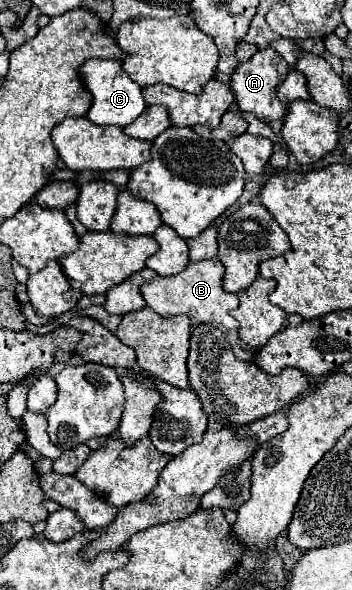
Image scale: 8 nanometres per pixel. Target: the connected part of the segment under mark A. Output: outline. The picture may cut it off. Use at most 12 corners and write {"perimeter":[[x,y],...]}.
{"perimeter":[[258,50],[230,76],[236,104],[264,122],[284,118],[276,88],[290,64]]}

